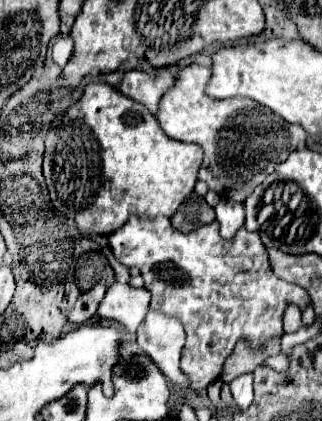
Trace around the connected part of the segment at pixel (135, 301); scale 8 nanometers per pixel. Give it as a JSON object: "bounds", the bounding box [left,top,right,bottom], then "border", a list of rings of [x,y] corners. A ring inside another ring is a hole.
{"bounds":[97,282,149,332],"border":[[[113,282],[97,308],[97,316],[115,320],[127,326],[127,332],[135,332],[137,326],[143,322],[147,310],[149,292],[145,288],[133,288],[131,284]]]}

